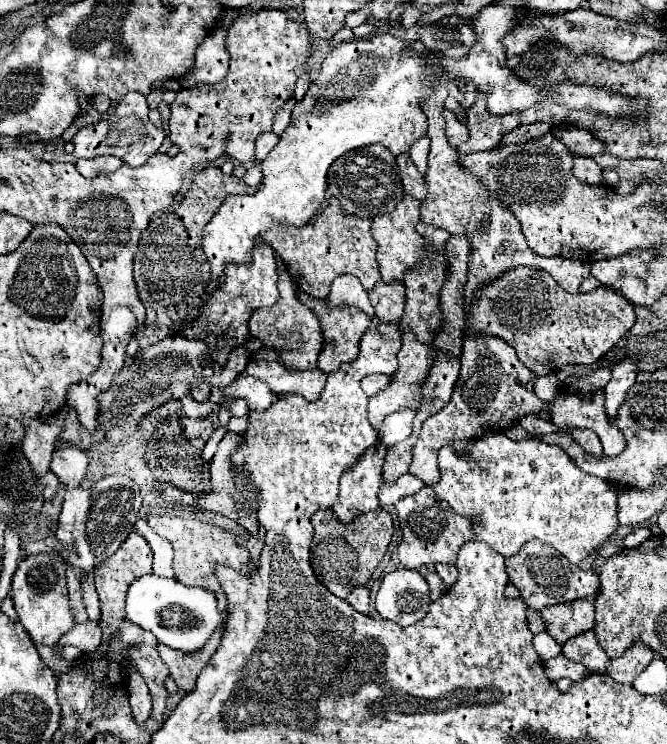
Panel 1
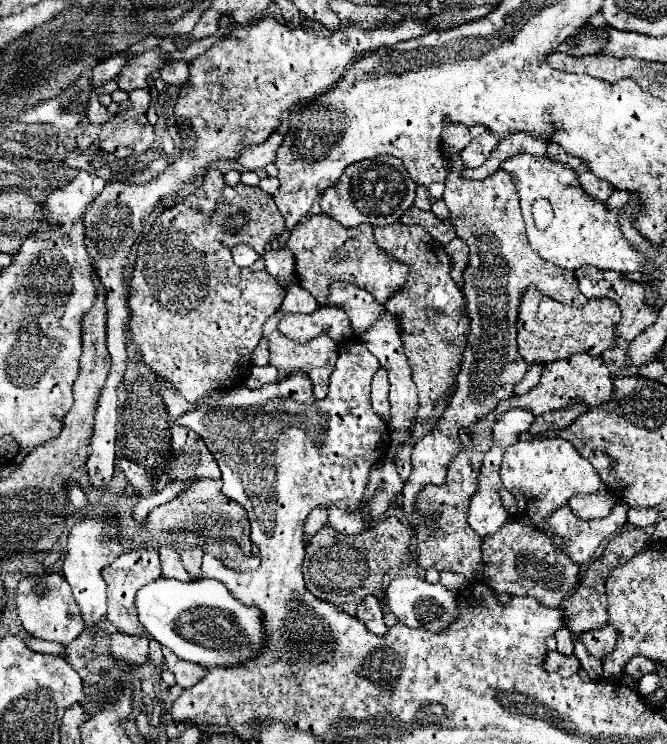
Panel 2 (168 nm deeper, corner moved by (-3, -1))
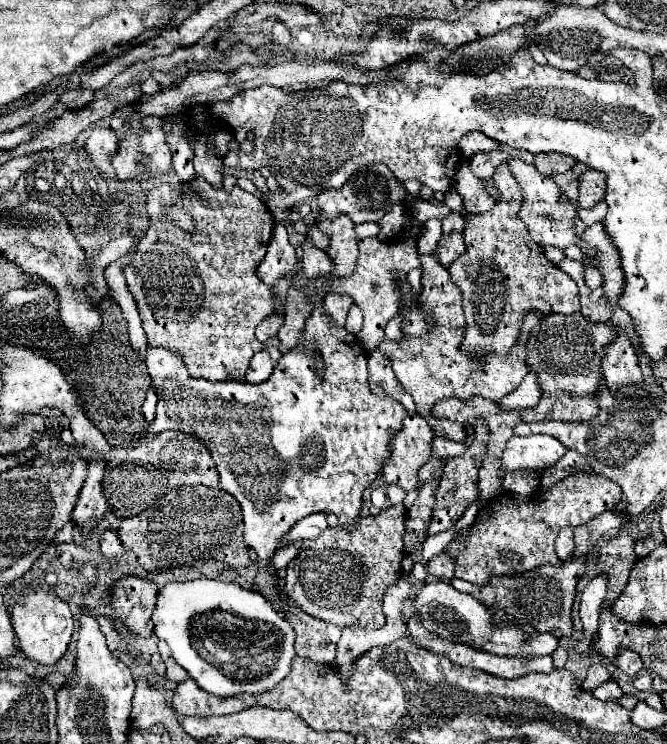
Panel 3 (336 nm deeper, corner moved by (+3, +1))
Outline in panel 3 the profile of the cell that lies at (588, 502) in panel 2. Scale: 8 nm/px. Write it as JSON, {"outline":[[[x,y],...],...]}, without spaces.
{"outline":[[[576,473],[546,491],[538,491],[530,497],[522,497],[510,491],[502,491],[494,499],[486,501],[474,525],[468,529],[466,539],[454,539],[444,549],[454,557],[454,577],[474,585],[488,583],[494,575],[518,575],[540,565],[560,565],[554,553],[554,539],[562,527],[578,527],[592,517],[612,509],[622,497],[620,487],[602,475]]]}

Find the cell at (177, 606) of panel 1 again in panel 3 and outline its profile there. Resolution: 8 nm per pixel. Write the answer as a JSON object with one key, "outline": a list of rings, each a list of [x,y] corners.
{"outline":[[[220,579],[168,583],[158,591],[152,621],[156,625],[156,637],[170,645],[172,657],[188,671],[200,689],[216,697],[234,697],[238,693],[258,695],[274,689],[274,685],[290,673],[292,657],[296,655],[294,627],[274,609],[270,601],[266,601],[264,595],[238,583],[226,583]]]}

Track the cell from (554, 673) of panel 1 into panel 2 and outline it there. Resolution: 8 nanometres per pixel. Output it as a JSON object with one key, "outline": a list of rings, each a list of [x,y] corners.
{"outline":[[[548,651],[544,667],[546,667],[546,671],[550,671],[550,673],[558,673],[560,677],[572,677],[572,675],[576,675],[576,673],[582,669],[576,655],[564,657],[564,655],[560,655],[558,651]]]}

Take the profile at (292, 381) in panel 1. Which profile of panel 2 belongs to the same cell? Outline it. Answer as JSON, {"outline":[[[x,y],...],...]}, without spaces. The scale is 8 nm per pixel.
{"outline":[[[274,331],[268,337],[268,343],[270,343],[270,363],[268,365],[276,367],[278,373],[280,373],[280,377],[288,377],[292,373],[300,373],[302,371],[312,381],[314,397],[322,399],[326,395],[326,391],[328,391],[328,379],[330,379],[330,375],[334,371],[334,365],[336,365],[336,359],[338,359],[338,345],[330,337],[318,335],[310,343],[298,345],[298,343],[294,343],[294,341],[290,341],[284,335],[280,335],[280,333]]]}

